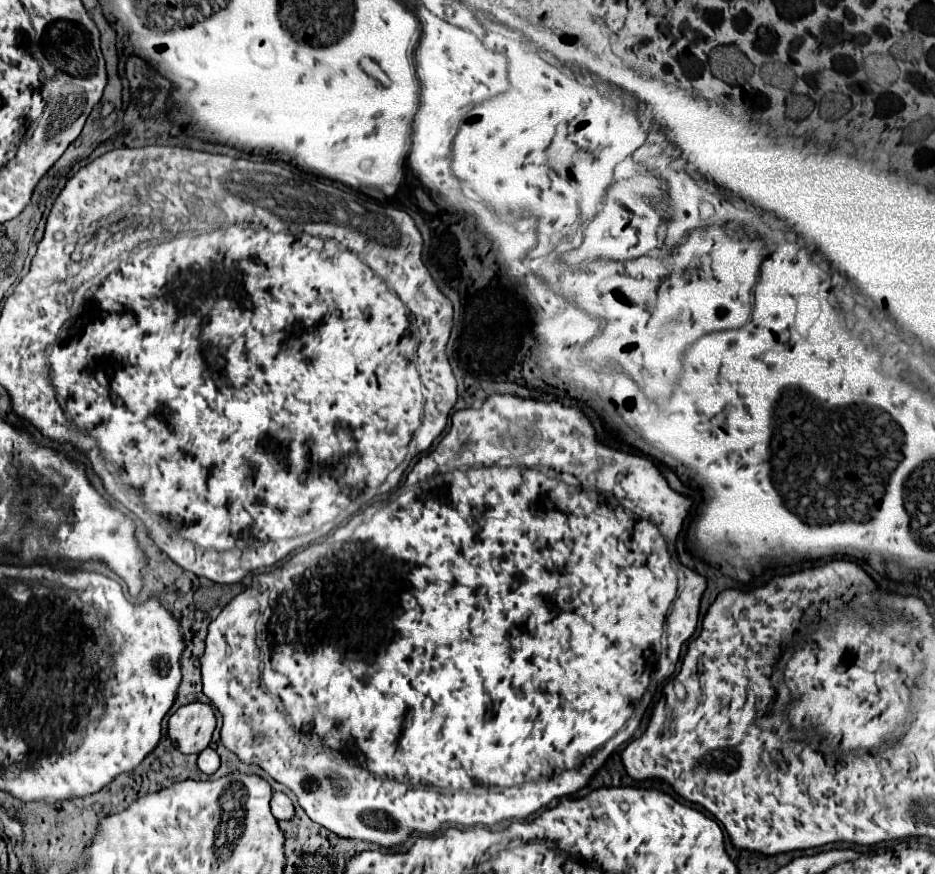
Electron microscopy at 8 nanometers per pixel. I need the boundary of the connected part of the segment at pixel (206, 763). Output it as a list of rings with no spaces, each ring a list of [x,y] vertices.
[[[205,748],[199,754],[199,758],[197,758],[197,766],[199,766],[199,770],[203,774],[209,774],[211,776],[219,768],[219,756],[217,756],[217,752],[213,748]]]

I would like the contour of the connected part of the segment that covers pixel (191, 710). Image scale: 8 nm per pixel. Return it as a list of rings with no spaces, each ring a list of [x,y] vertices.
[[[189,702],[169,718],[169,738],[183,754],[199,754],[213,736],[215,714],[211,704]]]

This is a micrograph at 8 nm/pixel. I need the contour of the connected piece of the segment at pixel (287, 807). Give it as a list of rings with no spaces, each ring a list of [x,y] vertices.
[[[273,792],[271,808],[273,808],[273,816],[277,820],[289,820],[293,816],[293,804],[283,792]]]

